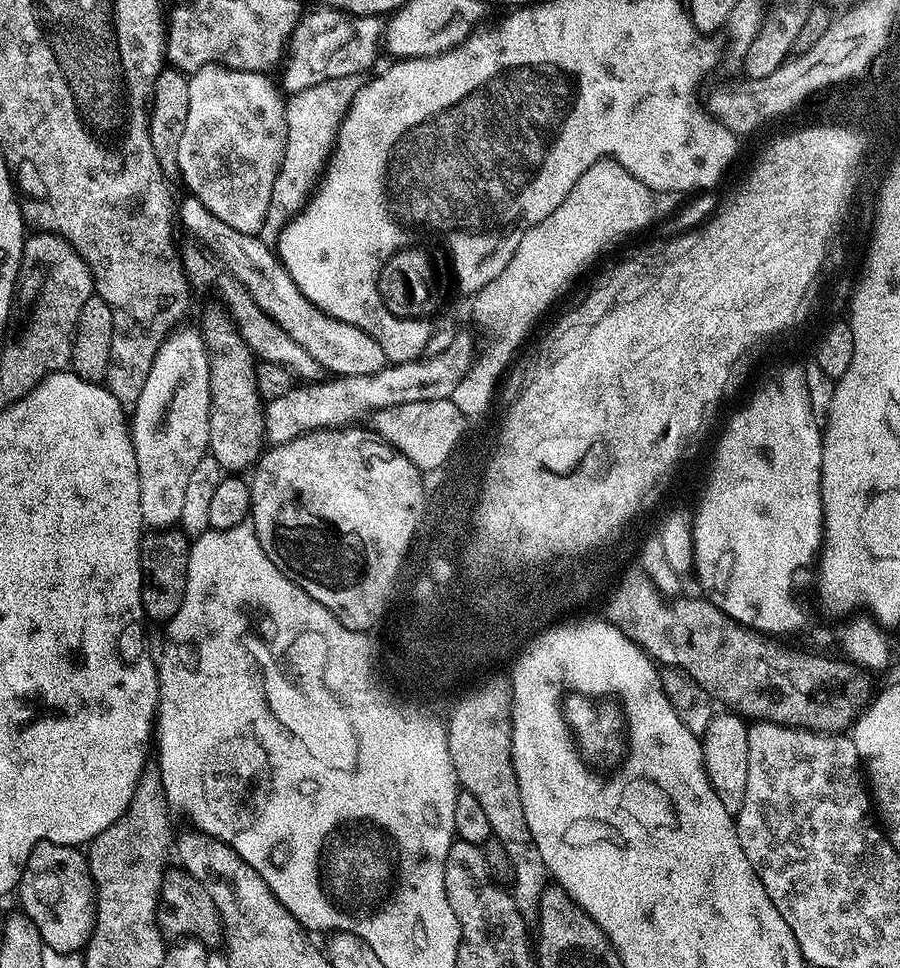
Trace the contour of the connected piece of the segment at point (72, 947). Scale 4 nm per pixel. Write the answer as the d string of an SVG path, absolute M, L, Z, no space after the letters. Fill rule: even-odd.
M43 840L30 854L22 870L18 885L18 897L24 907L23 915L32 920L41 935L44 947L59 952L80 952L92 937L92 927L96 921L96 888L92 885L92 875L88 869L87 855L79 847L70 844L51 844Z

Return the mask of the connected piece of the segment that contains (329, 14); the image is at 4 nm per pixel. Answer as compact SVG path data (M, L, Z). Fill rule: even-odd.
M321 6L317 12L312 12L309 14L301 15L300 21L296 23L296 28L292 31L292 37L287 42L286 47L286 59L283 61L282 69L284 68L284 73L281 74L279 83L282 85L283 91L288 94L295 94L297 92L302 92L308 90L311 87L318 86L319 83L326 82L327 79L332 78L343 78L346 75L354 75L359 77L362 72L366 71L368 67L376 60L376 55L382 52L382 20L380 16L353 16L350 12L342 12L339 8L330 8L327 6Z

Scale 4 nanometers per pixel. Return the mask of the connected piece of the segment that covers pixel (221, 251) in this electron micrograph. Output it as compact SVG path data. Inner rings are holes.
M184 195L178 200L179 227L181 224L188 231L185 233L189 237L203 242L216 253L226 271L238 278L242 286L246 286L250 298L254 298L261 310L275 324L282 326L282 330L286 330L286 334L290 334L290 338L294 338L294 342L298 342L298 346L302 346L302 350L306 350L306 354L310 354L310 358L314 358L325 373L333 377L370 376L389 367L390 362L382 346L373 336L366 334L358 326L350 326L341 320L325 316L309 304L308 299L290 278L279 255L271 247L264 245L259 235L251 236L234 230L234 226L222 222L222 218L210 214L210 210L206 210L206 206L202 206L196 196Z

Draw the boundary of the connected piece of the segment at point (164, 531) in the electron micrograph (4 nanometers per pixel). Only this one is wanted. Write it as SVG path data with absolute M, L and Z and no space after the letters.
M179 526L148 530L141 535L142 606L149 621L167 622L174 618L174 614L178 614L182 598L186 598L189 547L190 537Z

